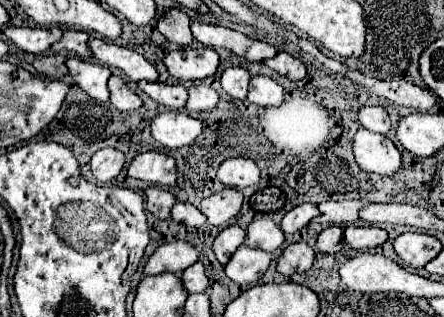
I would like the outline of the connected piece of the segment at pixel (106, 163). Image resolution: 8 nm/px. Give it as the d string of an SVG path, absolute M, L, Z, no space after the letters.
M103 148L97 150L91 158L91 172L99 182L111 182L123 168L125 156L119 150Z

